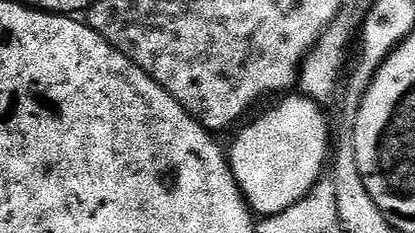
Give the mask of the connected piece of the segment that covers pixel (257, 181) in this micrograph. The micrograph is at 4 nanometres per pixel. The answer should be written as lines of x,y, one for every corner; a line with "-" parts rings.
284,96
280,105
265,110
252,125
244,124
229,148
239,190
252,210
263,217
285,211
307,196
324,176
323,168
328,168
333,153
332,122
323,114
324,106
309,96
298,96

